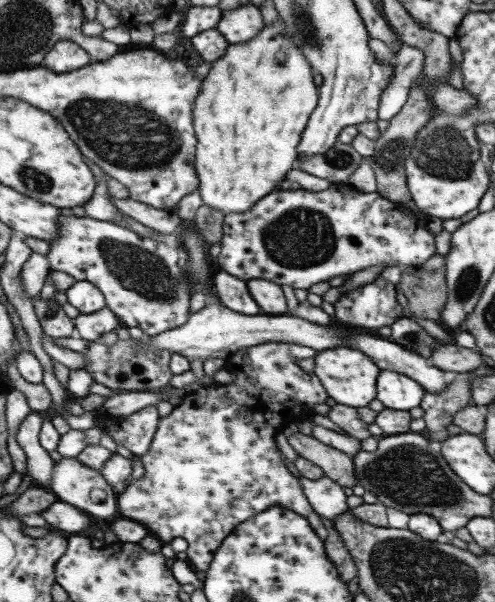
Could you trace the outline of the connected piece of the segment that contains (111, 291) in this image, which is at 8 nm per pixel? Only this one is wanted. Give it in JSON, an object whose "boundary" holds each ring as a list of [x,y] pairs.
{"boundary":[[[61,215],[58,223],[58,236],[50,241],[45,255],[51,270],[65,272],[76,280],[89,281],[104,296],[105,306],[115,315],[118,322],[127,329],[137,327],[144,337],[154,336],[185,324],[187,317],[191,315],[191,287],[187,277],[177,266],[177,249],[141,237],[110,221]]]}

